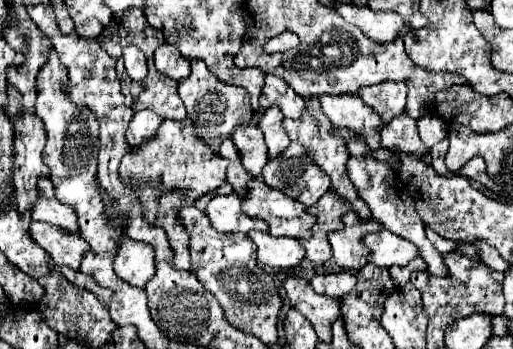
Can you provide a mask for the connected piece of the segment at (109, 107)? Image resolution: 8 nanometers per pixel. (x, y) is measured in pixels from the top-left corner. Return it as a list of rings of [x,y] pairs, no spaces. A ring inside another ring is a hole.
[[[36,18],[34,20],[42,30],[44,34],[50,38],[50,42],[54,44],[54,50],[58,52],[58,58],[60,62],[64,64],[66,72],[68,72],[68,80],[62,84],[62,90],[68,94],[68,98],[76,104],[76,106],[86,106],[92,110],[92,114],[96,114],[98,122],[100,122],[100,154],[98,154],[98,180],[100,180],[100,186],[106,190],[108,198],[118,202],[118,208],[120,212],[126,216],[126,234],[130,238],[136,238],[140,242],[146,242],[154,248],[156,252],[156,260],[168,260],[172,262],[172,248],[168,244],[168,238],[164,234],[164,230],[160,230],[158,226],[150,226],[144,218],[142,218],[142,212],[140,212],[140,200],[136,198],[136,194],[132,194],[130,186],[126,182],[122,182],[118,178],[118,166],[120,166],[120,158],[130,150],[124,134],[126,134],[126,128],[130,124],[130,118],[132,118],[132,110],[124,104],[124,94],[120,92],[120,80],[116,78],[116,58],[108,56],[98,44],[96,40],[94,42],[88,42],[88,40],[82,40],[80,36],[76,34],[70,34],[70,36],[64,36],[60,30],[56,30],[56,20],[54,18]]]

